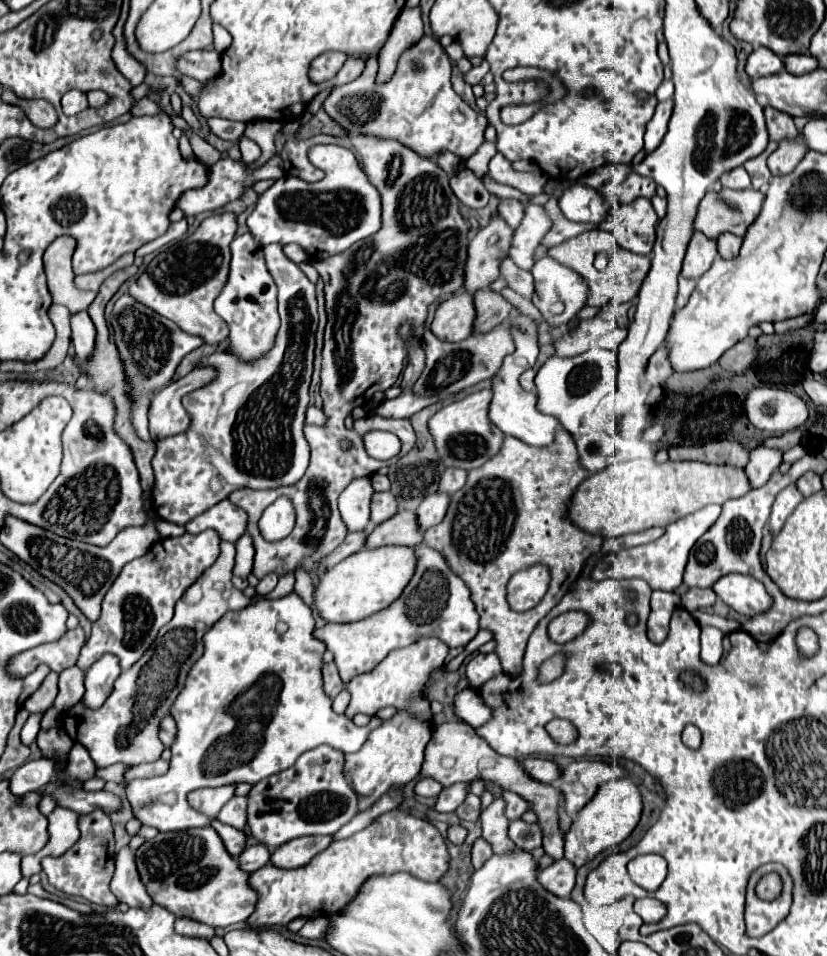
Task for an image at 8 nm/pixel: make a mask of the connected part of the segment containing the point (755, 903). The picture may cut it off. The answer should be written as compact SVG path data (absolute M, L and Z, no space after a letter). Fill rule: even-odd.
M764 864L764 866L760 866L758 870L752 872L748 886L746 886L746 907L744 911L746 934L749 937L766 936L770 930L774 930L788 916L790 906L792 906L792 888L794 888L792 876L782 864ZM766 872L778 872L784 880L782 896L774 902L764 902L754 894L756 882Z

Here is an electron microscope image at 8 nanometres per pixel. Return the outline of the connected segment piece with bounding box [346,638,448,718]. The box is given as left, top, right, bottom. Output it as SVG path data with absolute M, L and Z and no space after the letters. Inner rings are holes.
M422 638L422 640L418 640L418 642L414 642L414 644L406 646L406 648L392 650L374 670L370 670L366 674L360 674L358 678L354 678L352 682L346 684L346 688L352 694L346 716L352 718L358 712L374 716L374 712L378 708L394 706L394 708L406 708L406 710L414 712L414 716L430 718L428 702L424 702L422 698L414 698L414 696L420 694L420 688L428 682L430 674L436 668L444 666L446 654L448 654L448 646L438 638Z

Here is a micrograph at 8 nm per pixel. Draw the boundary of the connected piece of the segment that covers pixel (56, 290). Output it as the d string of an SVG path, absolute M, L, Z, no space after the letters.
M72 236L56 238L44 253L44 270L48 288L54 296L55 304L64 304L70 314L86 310L96 298L94 292L82 292L74 286L72 255L76 250L76 240Z

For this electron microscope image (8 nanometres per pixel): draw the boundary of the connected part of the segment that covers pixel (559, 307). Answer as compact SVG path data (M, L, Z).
M550 256L540 258L534 268L532 268L532 276L534 276L534 284L536 284L536 294L532 298L534 306L542 312L544 320L552 326L552 328L570 328L572 322L576 320L578 312L586 306L588 302L588 284L586 280L574 272L572 268L556 262Z

